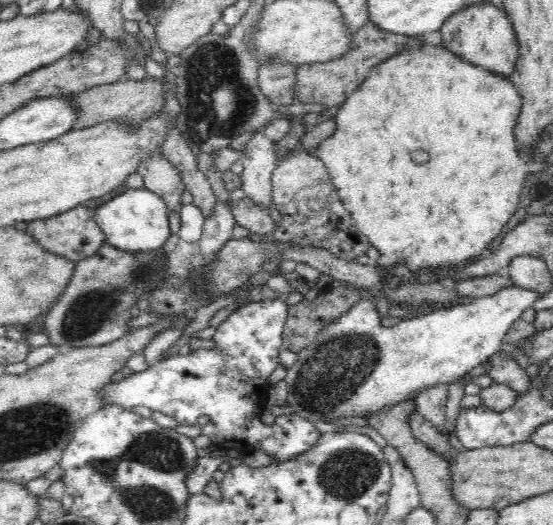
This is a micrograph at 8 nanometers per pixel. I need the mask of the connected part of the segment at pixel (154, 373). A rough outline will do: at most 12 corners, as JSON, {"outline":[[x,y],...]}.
{"outline":[[284,297],[242,306],[216,349],[185,350],[100,388],[211,444],[275,464],[321,438],[297,413],[261,421]]}

